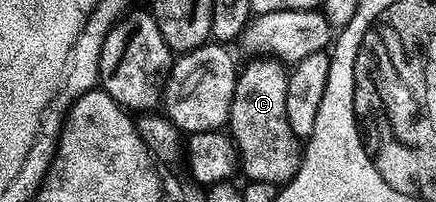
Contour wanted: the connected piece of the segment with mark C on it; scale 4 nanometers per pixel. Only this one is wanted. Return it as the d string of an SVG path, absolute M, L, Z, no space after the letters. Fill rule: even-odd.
M253 60L249 67L242 69L237 75L235 92L231 100L231 112L227 123L228 133L237 143L239 166L245 170L245 178L251 182L272 182L284 184L289 182L299 172L303 153L302 139L291 128L287 120L287 70L282 63L276 60Z

